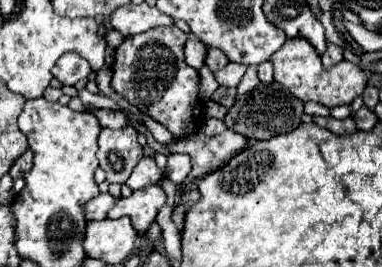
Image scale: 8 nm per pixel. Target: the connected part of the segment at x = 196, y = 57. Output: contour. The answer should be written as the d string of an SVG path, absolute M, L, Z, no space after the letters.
M189 34L185 42L185 62L199 70L205 64L205 56L207 56L207 46L203 46L195 34Z

